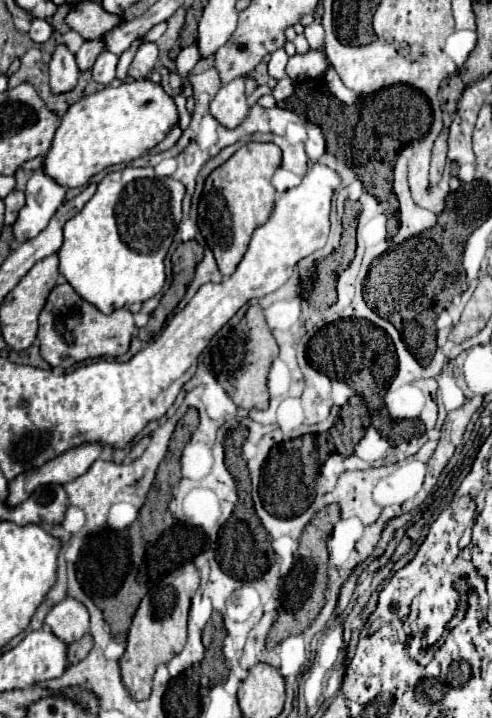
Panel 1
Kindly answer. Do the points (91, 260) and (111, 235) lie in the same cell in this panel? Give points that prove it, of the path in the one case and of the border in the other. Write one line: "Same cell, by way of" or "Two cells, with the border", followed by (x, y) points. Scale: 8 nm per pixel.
Same cell, by way of (110, 255)

